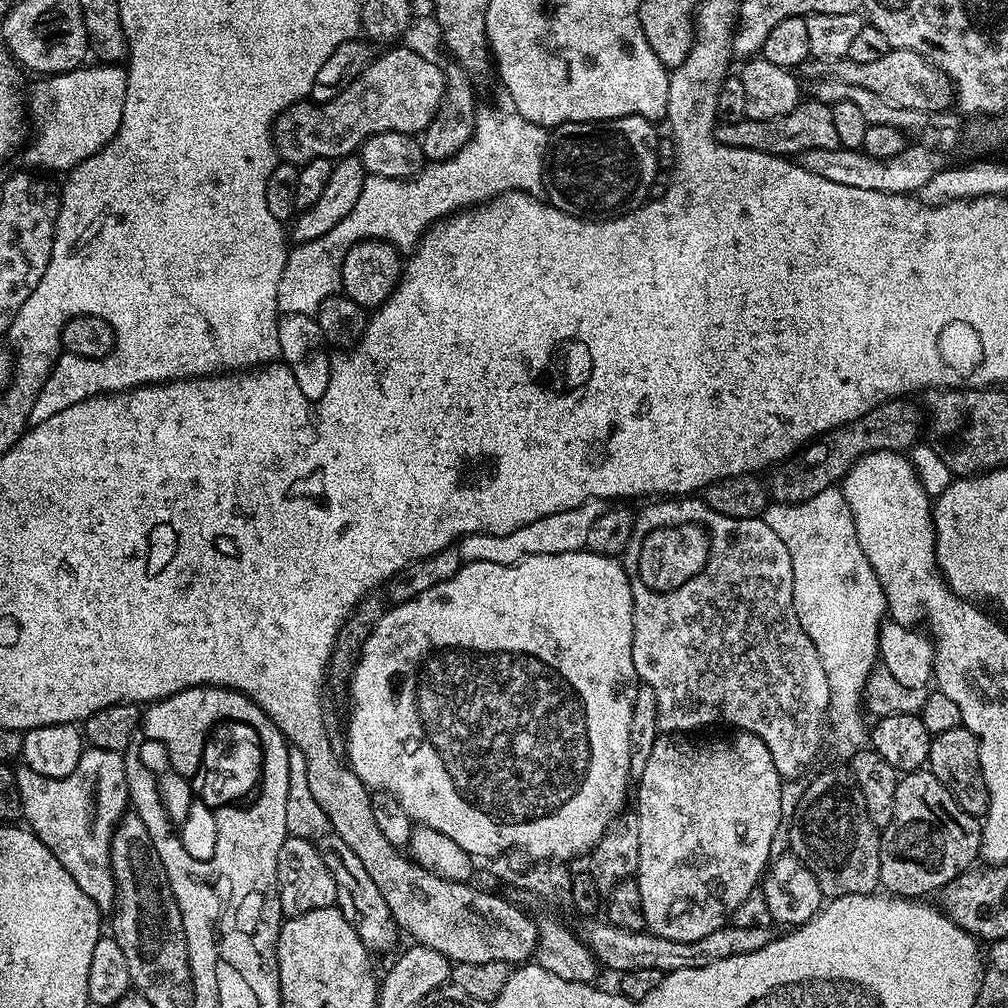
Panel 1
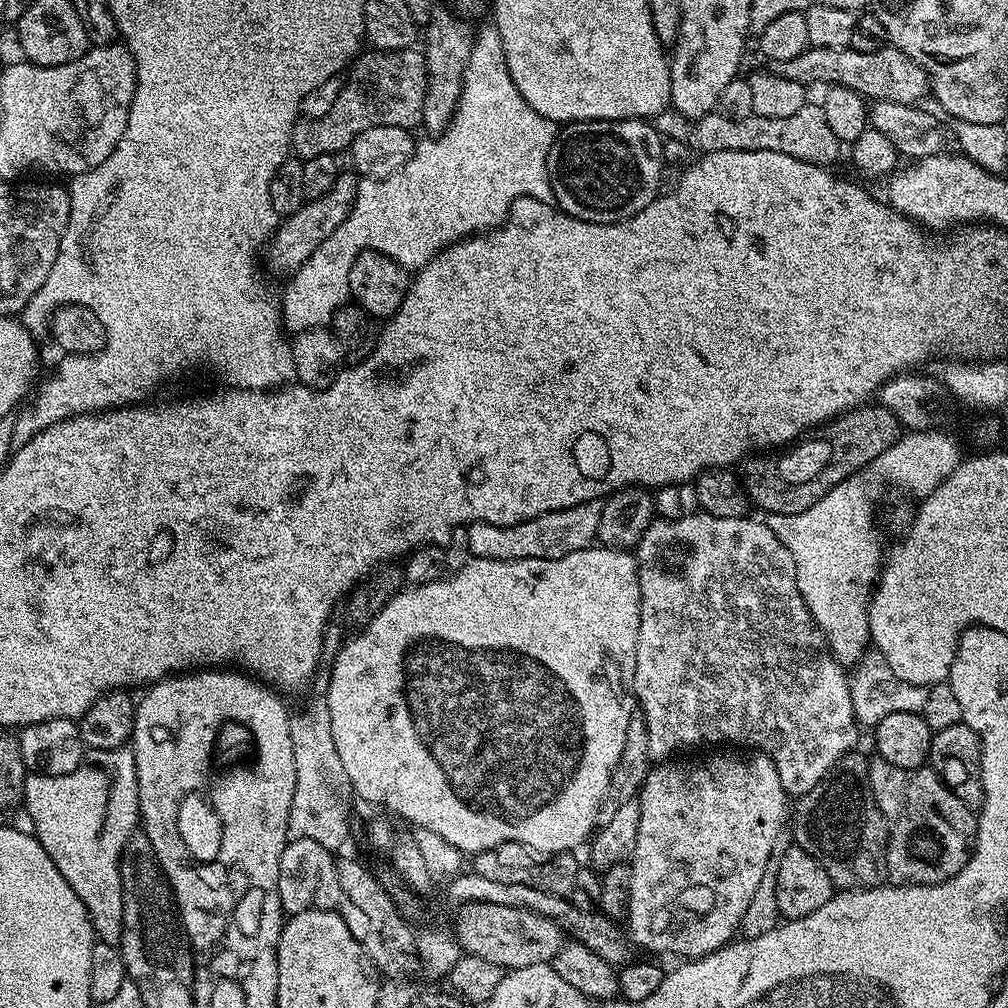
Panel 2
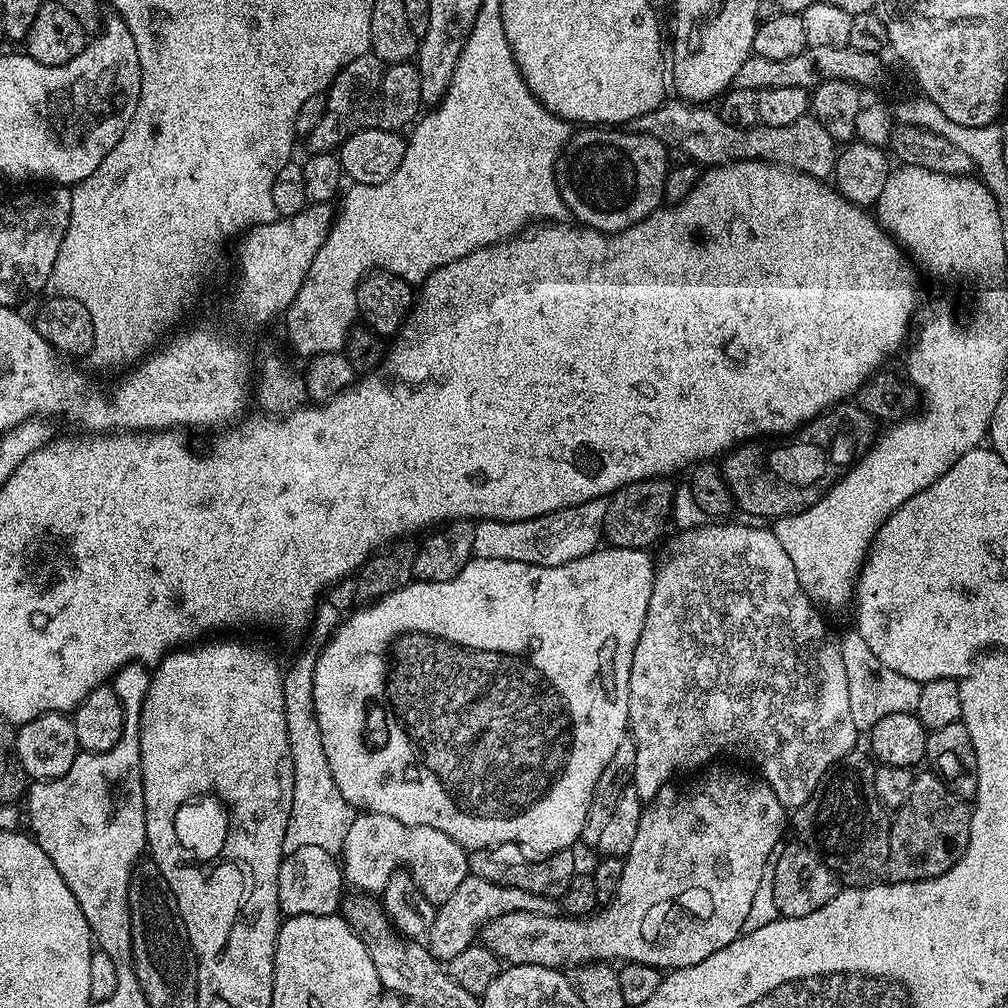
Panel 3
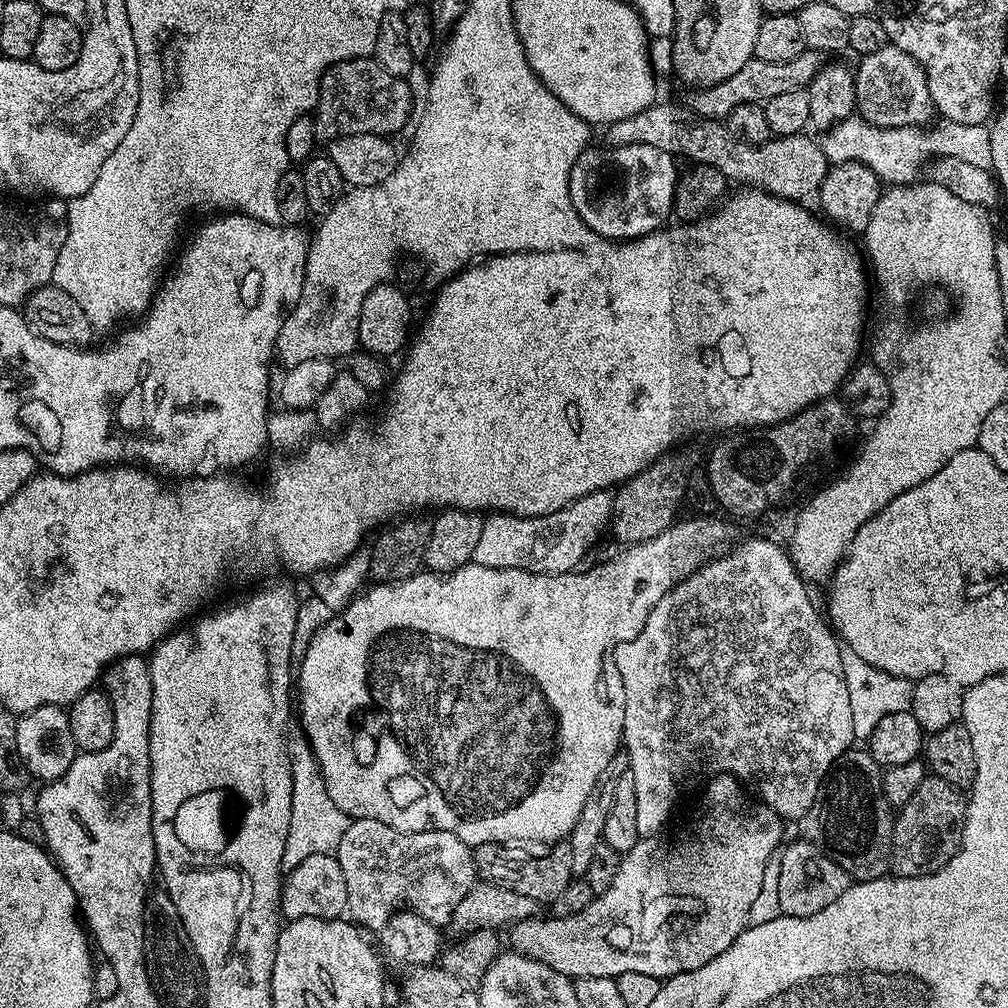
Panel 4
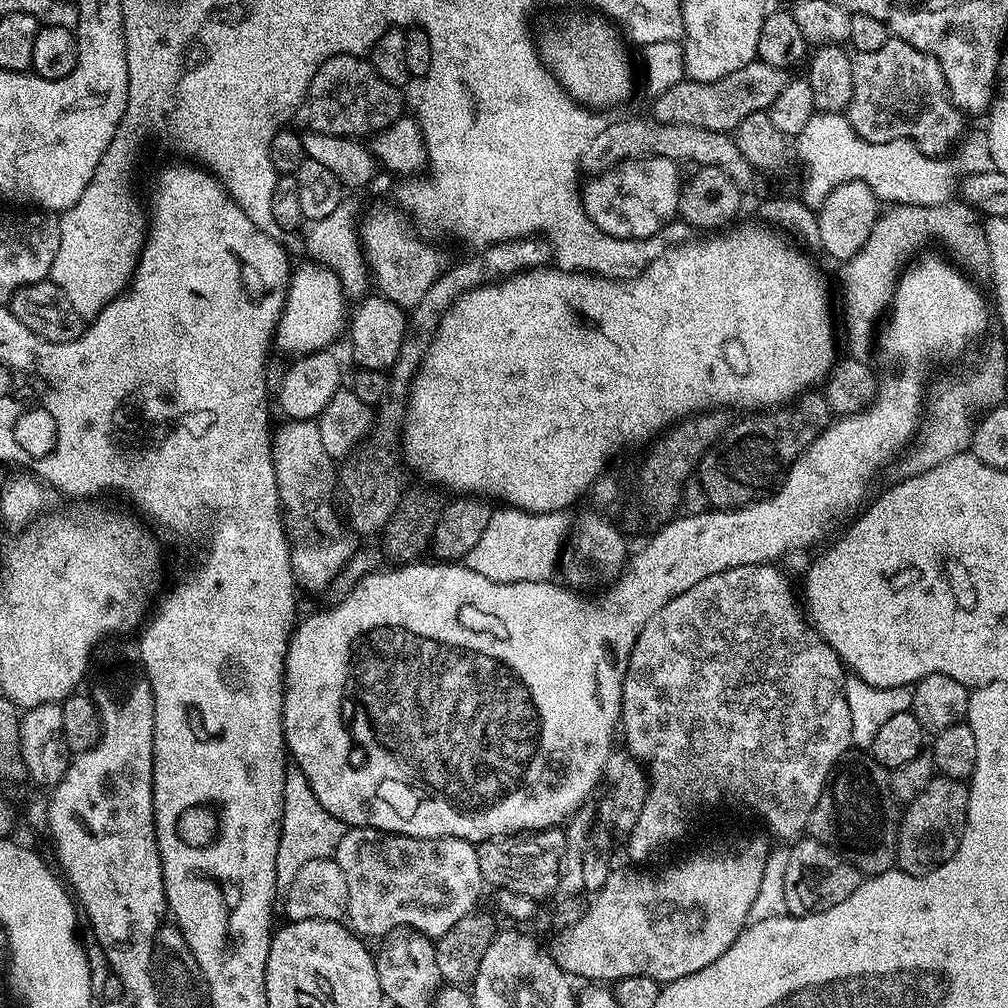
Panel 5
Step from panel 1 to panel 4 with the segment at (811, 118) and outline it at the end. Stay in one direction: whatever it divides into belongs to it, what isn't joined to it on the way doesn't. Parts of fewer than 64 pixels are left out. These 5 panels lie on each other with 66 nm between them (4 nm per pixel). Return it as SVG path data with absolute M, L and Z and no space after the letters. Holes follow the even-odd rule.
M654 102L646 110L634 114L630 118L622 118L622 122L607 125L607 143L617 144L645 144L658 146L662 151L669 152L674 158L689 156L692 164L705 164L718 170L729 181L737 180L737 185L762 188L772 196L781 196L784 200L803 201L803 196L819 193L820 183L826 178L830 167L819 139L811 140L808 134L799 136L777 136L770 138L765 144L748 144L739 140L721 121L707 120L705 116L698 116L691 108L676 104L660 104Z

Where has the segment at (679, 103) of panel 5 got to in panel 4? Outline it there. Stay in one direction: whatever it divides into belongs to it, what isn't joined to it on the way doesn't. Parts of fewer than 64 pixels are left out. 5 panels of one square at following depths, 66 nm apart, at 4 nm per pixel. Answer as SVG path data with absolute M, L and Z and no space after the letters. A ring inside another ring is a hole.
M805 48L802 54L798 54L798 58L790 58L790 62L762 62L753 58L746 62L746 66L742 66L742 70L738 70L738 74L730 74L730 78L709 88L696 88L686 104L698 116L705 116L707 120L723 121L730 114L730 110L734 110L734 106L763 104L778 94L790 94L790 90L805 91L814 74L818 74L818 70L825 63L825 53L816 52L812 48Z

